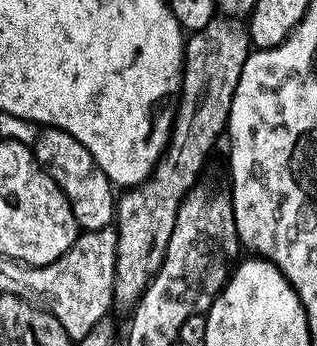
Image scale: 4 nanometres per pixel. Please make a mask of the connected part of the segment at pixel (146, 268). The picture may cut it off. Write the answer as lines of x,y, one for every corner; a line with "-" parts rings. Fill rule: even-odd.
216,17
205,25
205,29
192,31
186,36
183,48
183,84
179,86
179,105
175,109
175,117
171,125
171,140
167,142
167,150
159,158
155,172
144,183
124,190
118,196
113,226
119,232
117,237
117,265
115,266
115,280
113,293
114,306
134,308
145,289
151,283
152,277
161,269
163,258
169,245
169,237
173,237
173,229
177,221
179,207
183,199
196,183
200,182
203,166
215,147
215,142
224,138
227,129
229,109
233,105
233,93
237,89
237,81
241,77
241,69
245,69
247,56
253,48
251,37
246,26
231,17

